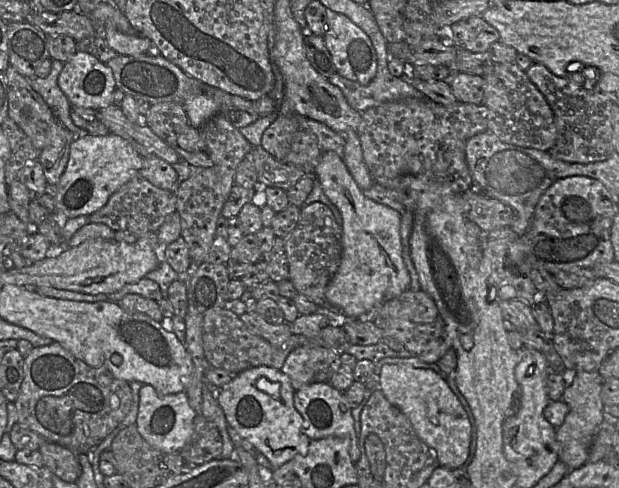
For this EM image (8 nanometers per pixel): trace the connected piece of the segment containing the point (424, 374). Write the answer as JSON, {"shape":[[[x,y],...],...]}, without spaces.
{"shape":[[[385,364],[380,371],[379,389],[408,418],[441,466],[450,470],[463,466],[469,455],[472,428],[468,414],[446,380],[431,369]]]}

